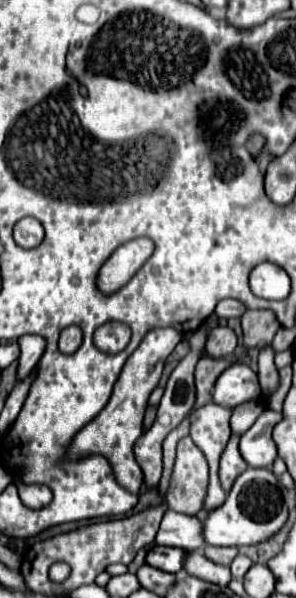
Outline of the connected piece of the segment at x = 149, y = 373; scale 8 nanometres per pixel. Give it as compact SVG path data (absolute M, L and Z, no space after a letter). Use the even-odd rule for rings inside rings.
M152 328L142 338L136 352L128 358L126 366L124 366L124 370L114 386L110 402L104 406L104 410L92 422L88 422L74 436L72 444L68 446L68 450L66 450L68 462L86 458L90 454L100 454L100 456L110 460L112 470L116 474L116 480L126 490L138 494L138 488L140 488L144 476L142 476L142 470L134 458L134 444L142 434L142 418L144 418L144 410L148 404L148 396L158 386L164 362L166 362L168 354L176 348L176 344L178 344L178 332L174 328Z

